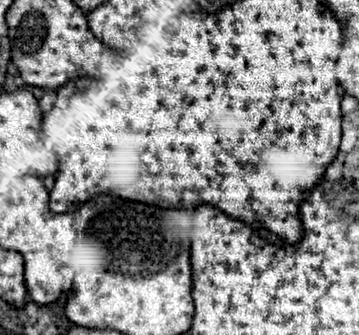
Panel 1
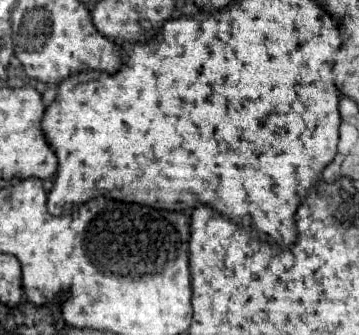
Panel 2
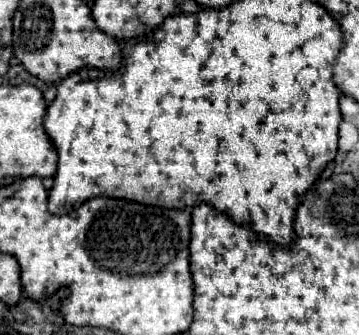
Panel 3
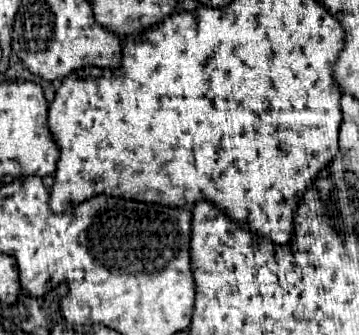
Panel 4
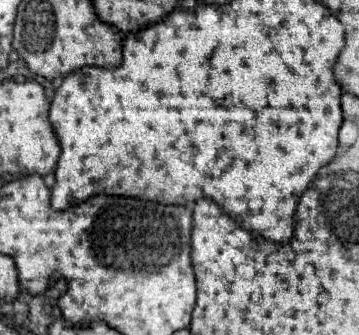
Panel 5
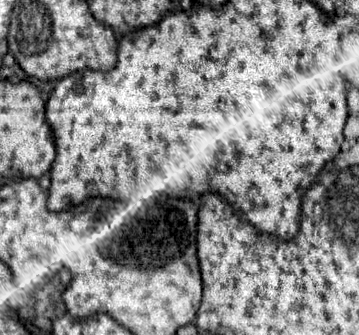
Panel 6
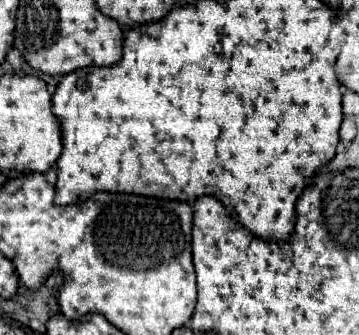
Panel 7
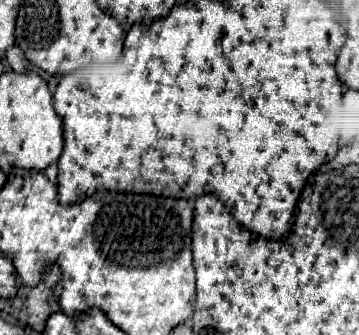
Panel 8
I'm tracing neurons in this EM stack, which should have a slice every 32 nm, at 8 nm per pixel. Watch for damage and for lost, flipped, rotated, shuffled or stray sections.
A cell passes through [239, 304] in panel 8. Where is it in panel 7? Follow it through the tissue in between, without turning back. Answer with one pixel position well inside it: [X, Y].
[323, 297]

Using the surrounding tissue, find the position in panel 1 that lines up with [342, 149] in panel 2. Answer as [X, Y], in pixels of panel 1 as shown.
[345, 145]

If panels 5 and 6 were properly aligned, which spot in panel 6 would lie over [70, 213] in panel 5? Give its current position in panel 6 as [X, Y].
[65, 217]

